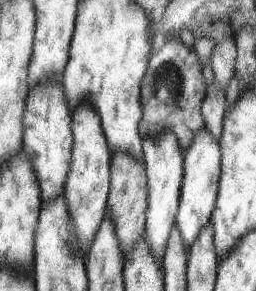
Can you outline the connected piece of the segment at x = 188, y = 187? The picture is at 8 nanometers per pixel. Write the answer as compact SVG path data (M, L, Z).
M206 127L196 136L191 146L184 151L185 180L181 188L181 204L178 205L177 226L187 249L191 248L201 228L213 217L218 198L218 184L221 180L221 146L219 140L209 134Z

